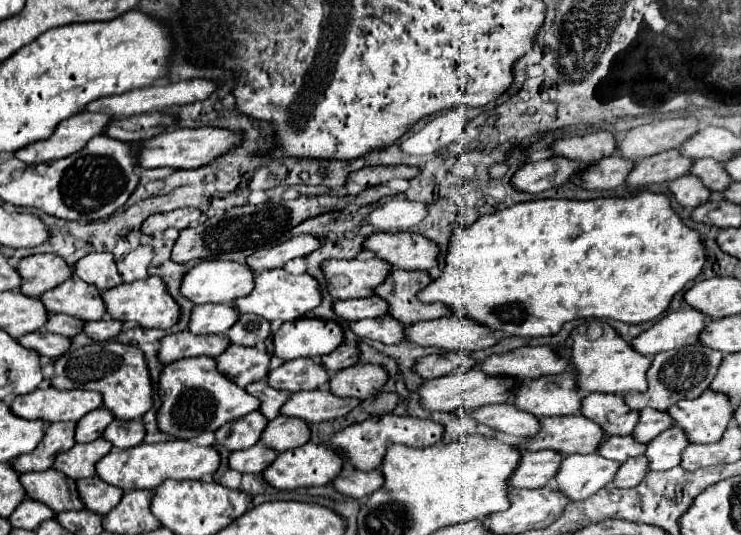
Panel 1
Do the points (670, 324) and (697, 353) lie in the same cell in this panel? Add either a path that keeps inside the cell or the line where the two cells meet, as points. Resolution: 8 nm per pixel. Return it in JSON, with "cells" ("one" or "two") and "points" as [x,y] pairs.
{"cells":"two","points":[[651,359],[660,352],[665,352],[666,350],[673,350],[684,346],[689,346],[699,341]]}

